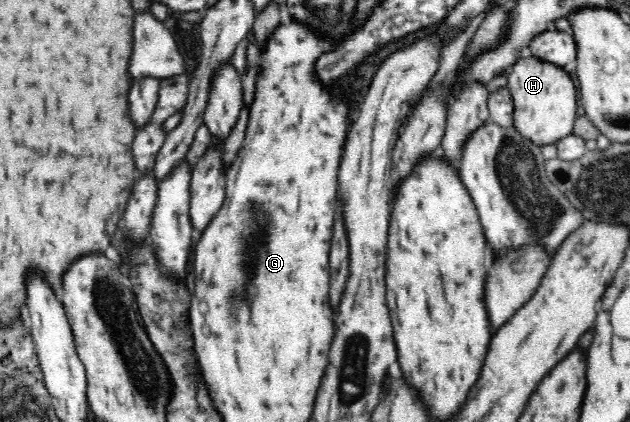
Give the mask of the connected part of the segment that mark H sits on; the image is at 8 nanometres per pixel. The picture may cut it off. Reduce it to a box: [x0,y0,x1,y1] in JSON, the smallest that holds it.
[506,55,578,147]

